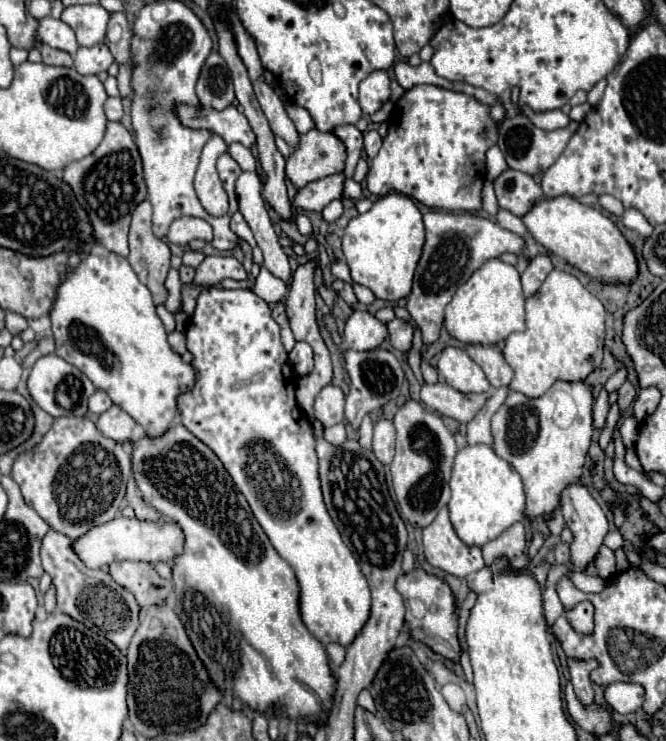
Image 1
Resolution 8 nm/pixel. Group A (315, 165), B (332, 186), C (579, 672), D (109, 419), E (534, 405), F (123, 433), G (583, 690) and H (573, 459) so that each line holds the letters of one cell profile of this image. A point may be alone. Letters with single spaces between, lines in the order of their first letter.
A
B
C G
D F
E H

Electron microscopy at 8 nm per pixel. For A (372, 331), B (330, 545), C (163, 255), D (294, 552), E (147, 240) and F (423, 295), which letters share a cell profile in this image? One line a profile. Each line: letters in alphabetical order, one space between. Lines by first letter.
A
B D
C E
F

